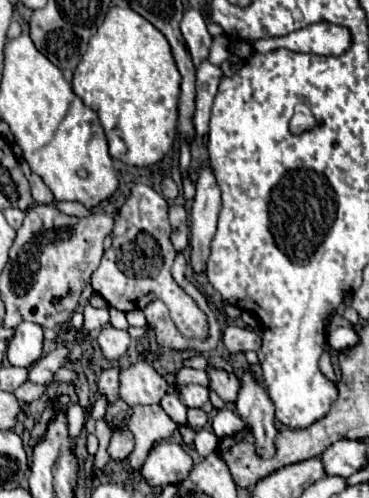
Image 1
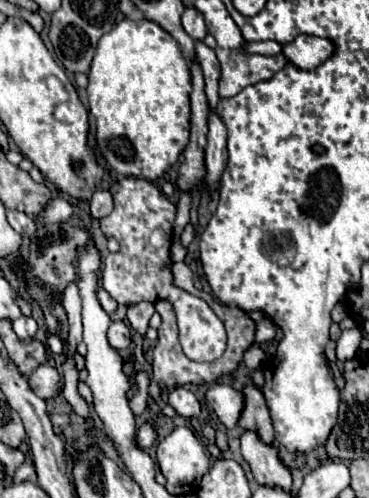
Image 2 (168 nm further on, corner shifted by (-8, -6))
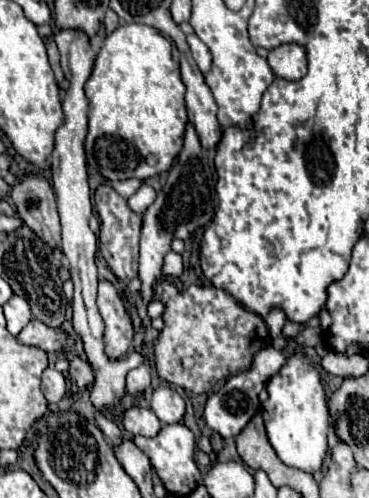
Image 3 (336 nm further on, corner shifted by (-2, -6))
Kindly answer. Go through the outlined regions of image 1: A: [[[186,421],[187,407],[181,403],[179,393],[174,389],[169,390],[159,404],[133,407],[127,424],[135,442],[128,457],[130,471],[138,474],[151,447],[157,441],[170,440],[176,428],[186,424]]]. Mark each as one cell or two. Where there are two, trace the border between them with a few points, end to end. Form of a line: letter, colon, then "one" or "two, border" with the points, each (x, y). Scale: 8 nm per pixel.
A: two, border (159, 404), (168, 415), (178, 425)

